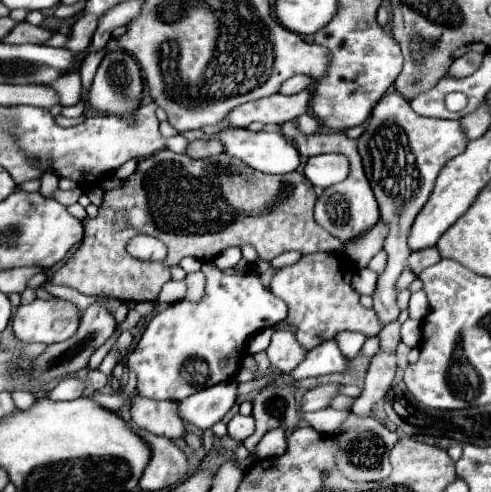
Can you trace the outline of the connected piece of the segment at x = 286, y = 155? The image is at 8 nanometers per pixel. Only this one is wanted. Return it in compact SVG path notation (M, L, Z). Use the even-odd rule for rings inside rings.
M229 128L227 132L217 132L217 134L203 134L201 130L191 130L183 134L187 140L197 140L197 138L217 138L223 142L225 152L229 152L231 156L243 160L247 166L267 172L267 174L287 174L297 170L297 166L301 164L301 156L297 152L297 148L293 146L293 142L289 142L283 134L273 134L273 132L251 132L247 128Z

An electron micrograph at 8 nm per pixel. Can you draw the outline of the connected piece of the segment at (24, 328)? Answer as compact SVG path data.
M41 300L21 304L11 320L15 336L25 342L55 344L71 338L79 328L79 310L67 300Z

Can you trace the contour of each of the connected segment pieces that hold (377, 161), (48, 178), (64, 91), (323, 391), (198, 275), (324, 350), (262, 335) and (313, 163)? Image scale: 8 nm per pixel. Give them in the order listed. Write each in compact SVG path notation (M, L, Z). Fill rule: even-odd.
M397 92L383 96L377 106L371 112L371 122L367 130L359 138L359 154L363 158L363 168L365 176L375 192L377 204L379 204L379 214L381 222L387 226L387 236L385 236L385 252L389 256L387 268L379 274L377 288L373 292L373 308L377 316L381 318L383 324L389 324L397 320L399 316L399 306L397 306L397 288L395 282L403 268L407 266L407 256L411 250L407 248L407 236L411 232L411 224L417 216L417 212L423 208L423 204L429 200L433 186L435 186L435 176L439 176L439 168L447 164L453 156L461 154L467 146L467 138L461 130L459 120L437 120L437 118L423 118L415 114L409 106L409 102L399 96ZM403 132L407 134L407 146L409 152L415 158L415 174L405 172L407 168L403 166Z
M47 172L47 174L41 178L41 190L39 190L39 194L45 196L45 198L51 198L51 196L55 194L55 190L57 190L57 182L59 182L59 178L57 178L55 174Z
M73 68L71 72L63 74L55 82L49 84L61 98L61 106L73 106L77 104L81 96L81 80L79 80L79 68Z
M323 384L307 390L301 398L301 412L315 412L329 406L329 400L339 392L339 384Z
M191 272L185 276L185 284L187 284L187 300L191 302L199 302L203 298L203 290L205 290L205 276L203 272Z
M325 340L311 352L307 352L305 360L291 372L295 380L307 376L321 376L331 372L345 372L349 368L349 360L341 354L335 340Z
M265 328L263 332L259 332L259 336L251 336L251 340L247 342L249 352L251 352L251 354L255 354L255 352L263 352L263 350L269 346L271 334L273 334L273 328Z
M319 154L305 164L305 176L313 186L329 188L339 184L349 174L349 160L343 154Z

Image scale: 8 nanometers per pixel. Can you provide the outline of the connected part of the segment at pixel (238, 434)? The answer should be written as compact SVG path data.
M237 414L229 424L227 424L227 436L243 442L245 438L249 438L255 432L255 420L253 416L241 416Z

